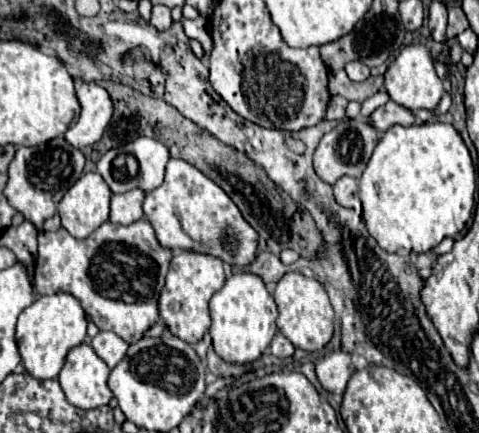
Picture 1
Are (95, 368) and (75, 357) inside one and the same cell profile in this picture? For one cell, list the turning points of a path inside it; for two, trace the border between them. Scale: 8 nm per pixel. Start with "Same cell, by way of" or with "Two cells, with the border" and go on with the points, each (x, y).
Same cell, by way of (91, 360)

